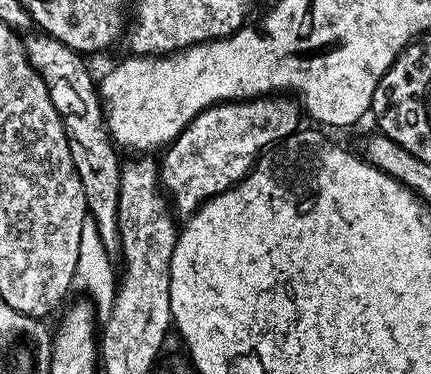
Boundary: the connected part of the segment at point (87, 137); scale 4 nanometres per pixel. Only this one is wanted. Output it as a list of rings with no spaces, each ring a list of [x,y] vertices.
[[[40,30],[24,37],[25,52],[29,56],[29,61],[38,74],[43,78],[47,90],[51,94],[51,102],[59,114],[59,118],[65,127],[65,133],[71,146],[71,162],[75,162],[75,170],[79,174],[79,182],[83,182],[83,194],[85,195],[85,206],[88,215],[93,216],[99,228],[99,235],[106,247],[107,254],[112,258],[121,255],[121,239],[119,238],[119,178],[121,177],[122,157],[117,157],[119,153],[118,145],[114,144],[113,137],[109,134],[109,128],[105,124],[105,110],[99,95],[99,84],[89,73],[89,68],[85,65],[86,57],[82,53],[71,50],[63,42],[51,38]]]

